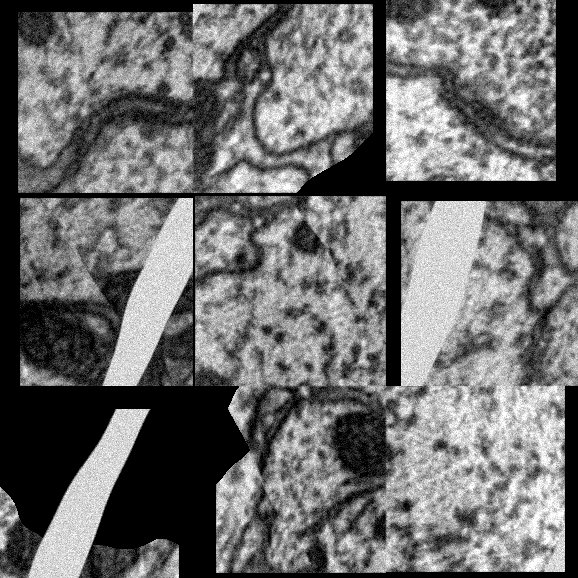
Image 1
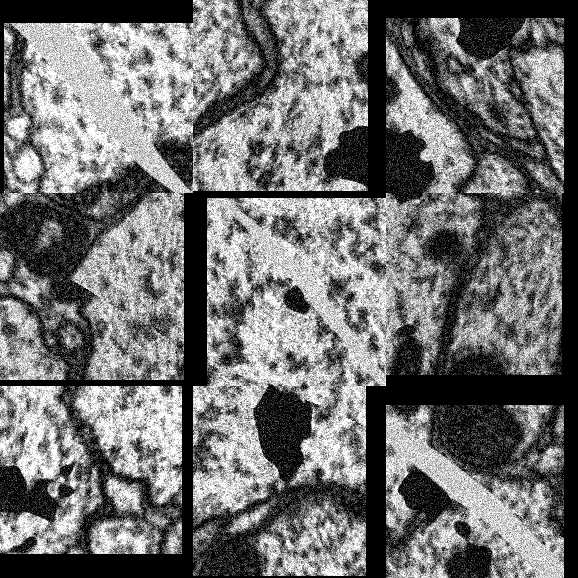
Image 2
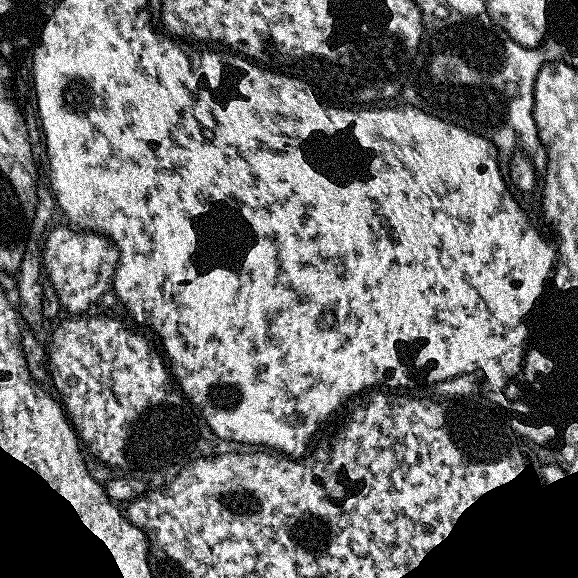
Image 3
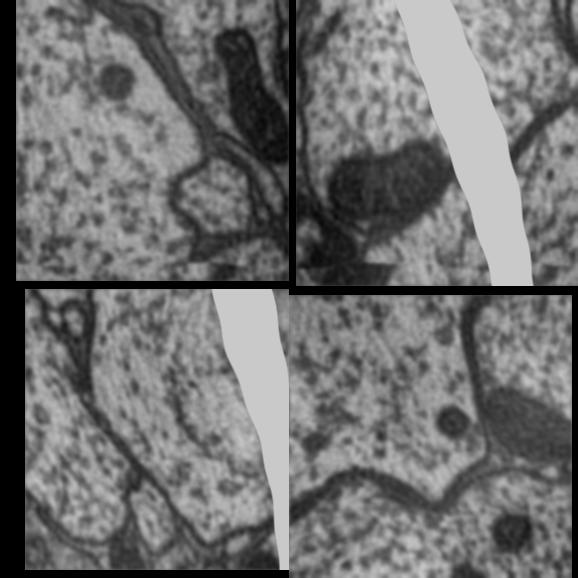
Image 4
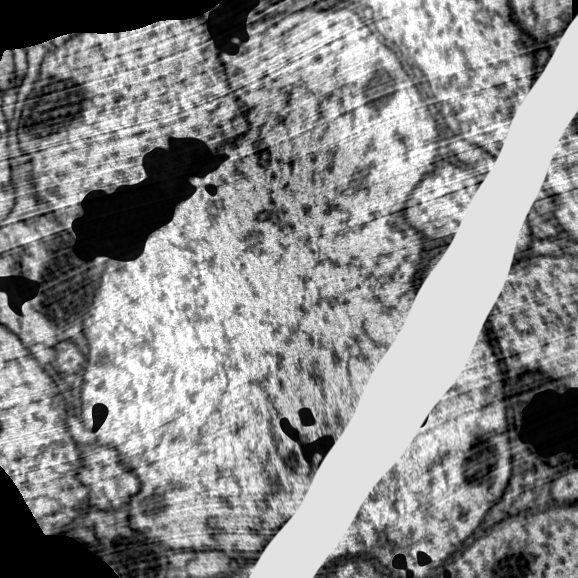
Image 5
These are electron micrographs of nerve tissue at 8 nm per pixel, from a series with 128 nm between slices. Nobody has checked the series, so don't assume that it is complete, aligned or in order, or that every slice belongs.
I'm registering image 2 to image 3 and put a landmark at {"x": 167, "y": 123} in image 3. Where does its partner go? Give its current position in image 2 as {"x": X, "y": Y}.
{"x": 304, "y": 143}

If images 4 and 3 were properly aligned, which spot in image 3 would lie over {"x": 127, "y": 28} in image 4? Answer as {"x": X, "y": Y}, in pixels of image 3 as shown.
{"x": 38, "y": 53}

